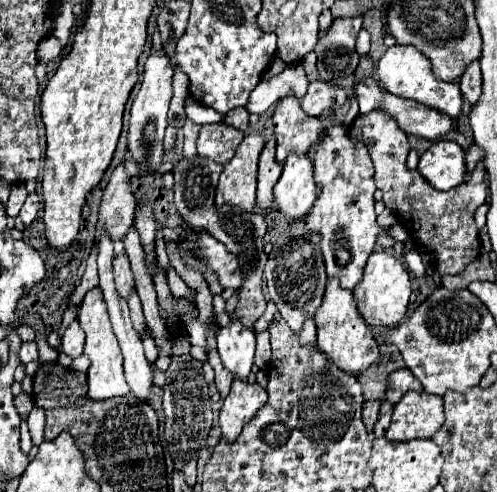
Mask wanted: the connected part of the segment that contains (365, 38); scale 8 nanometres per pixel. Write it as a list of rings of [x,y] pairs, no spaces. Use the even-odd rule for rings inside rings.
[[[362,28],[358,34],[358,38],[356,41],[356,50],[358,54],[361,56],[369,53],[370,46],[371,46],[370,34],[366,32],[364,28]]]

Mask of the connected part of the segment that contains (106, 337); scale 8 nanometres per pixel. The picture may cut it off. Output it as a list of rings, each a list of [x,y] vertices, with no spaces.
[[[100,288],[90,290],[78,310],[78,322],[82,330],[86,332],[86,344],[84,344],[84,354],[90,358],[90,368],[88,368],[88,396],[92,400],[108,400],[116,396],[126,396],[130,392],[124,372],[122,372],[122,356],[120,356],[120,346],[118,340],[112,332],[112,324],[108,320],[108,312],[104,308],[104,296]]]

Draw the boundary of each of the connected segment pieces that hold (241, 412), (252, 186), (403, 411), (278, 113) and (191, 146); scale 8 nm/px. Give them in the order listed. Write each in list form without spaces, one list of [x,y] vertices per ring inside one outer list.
[[[234,380],[232,390],[220,410],[222,436],[228,442],[236,440],[244,424],[248,424],[252,416],[256,416],[256,412],[266,404],[266,400],[268,400],[268,392],[258,382]]]
[[[248,134],[238,146],[234,158],[224,164],[216,188],[216,204],[240,206],[242,210],[252,210],[256,206],[256,170],[258,156],[264,148],[262,134]]]
[[[408,392],[394,406],[392,424],[386,432],[388,440],[406,442],[412,438],[432,438],[444,422],[442,396],[426,392]]]
[[[288,94],[278,102],[272,122],[276,136],[276,160],[280,164],[284,164],[292,150],[302,154],[308,152],[310,146],[320,140],[324,130],[320,118],[308,116],[294,94]]]
[[[186,120],[182,132],[184,132],[184,156],[192,158],[196,154],[196,140],[198,140],[200,126],[194,124],[194,122],[190,122],[190,120]]]

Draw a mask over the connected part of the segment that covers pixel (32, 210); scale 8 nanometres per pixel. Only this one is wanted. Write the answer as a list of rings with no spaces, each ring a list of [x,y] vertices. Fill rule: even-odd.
[[[30,194],[30,196],[26,198],[22,210],[20,210],[20,218],[22,218],[22,222],[24,222],[26,226],[30,226],[30,224],[34,222],[34,218],[36,218],[36,214],[38,214],[38,206],[40,206],[38,194]]]

